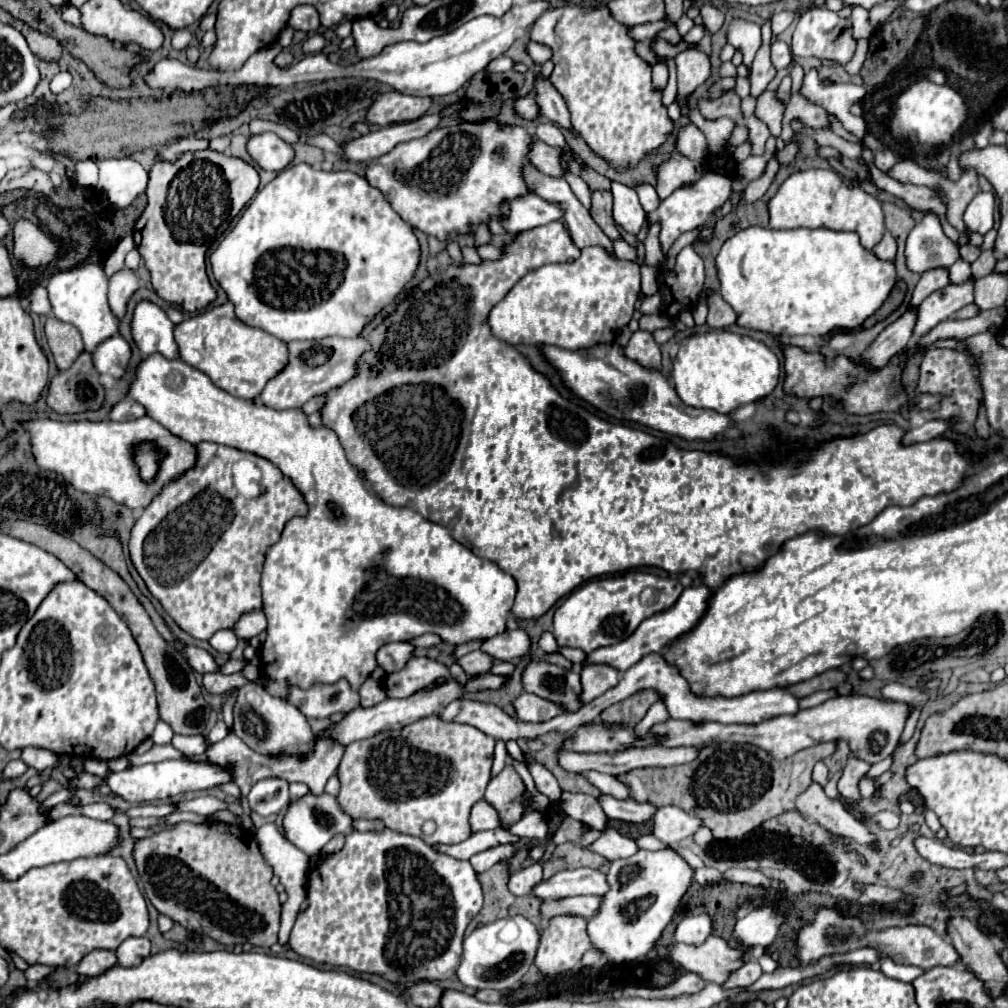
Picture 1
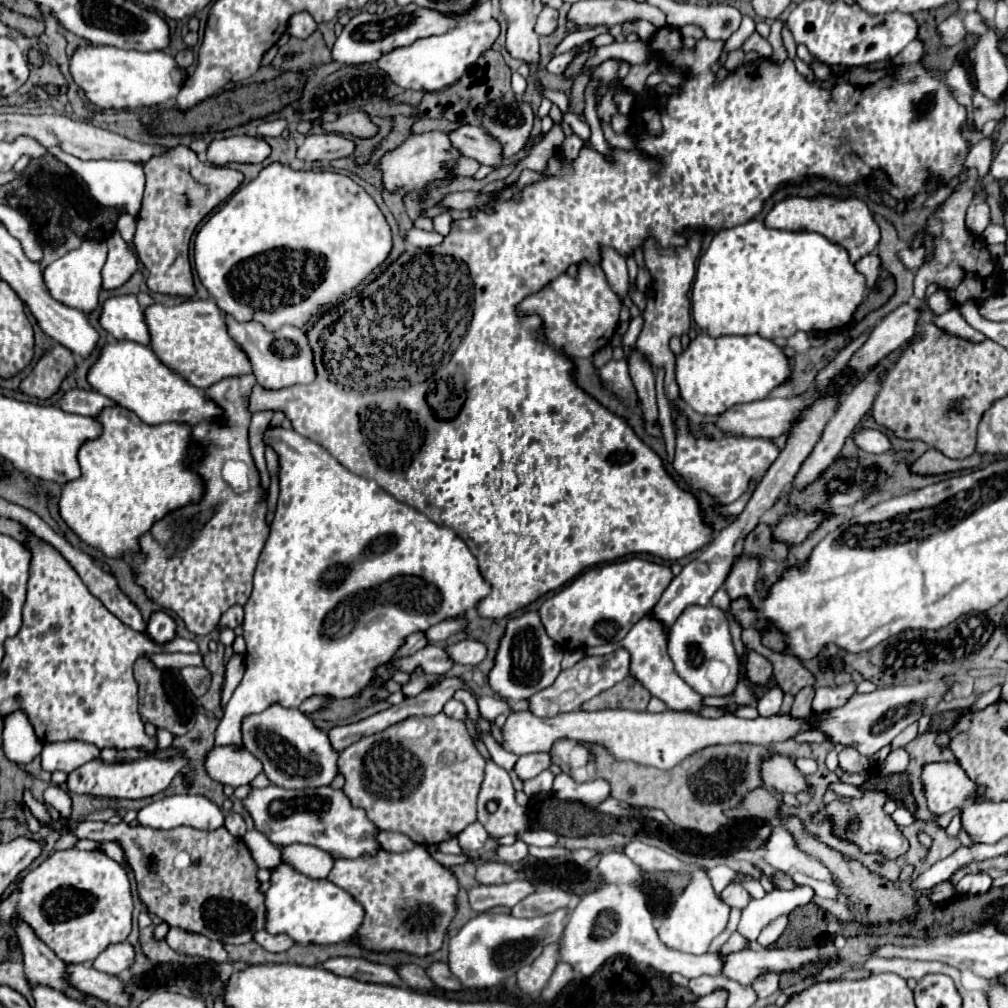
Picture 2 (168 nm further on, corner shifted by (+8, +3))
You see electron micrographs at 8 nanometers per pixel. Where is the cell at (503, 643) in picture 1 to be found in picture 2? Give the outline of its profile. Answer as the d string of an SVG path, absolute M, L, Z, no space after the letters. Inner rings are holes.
M460 640L456 644L444 646L446 654L452 658L456 664L478 664L486 656L486 646L476 642L476 640Z

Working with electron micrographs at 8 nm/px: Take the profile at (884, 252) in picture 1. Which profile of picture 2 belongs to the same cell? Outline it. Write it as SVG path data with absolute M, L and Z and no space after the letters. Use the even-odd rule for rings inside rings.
M868 254L868 256L864 256L862 260L856 262L856 270L858 270L860 274L864 274L864 278L866 278L866 288L870 290L870 288L874 286L876 278L878 278L880 258L878 258L876 254Z

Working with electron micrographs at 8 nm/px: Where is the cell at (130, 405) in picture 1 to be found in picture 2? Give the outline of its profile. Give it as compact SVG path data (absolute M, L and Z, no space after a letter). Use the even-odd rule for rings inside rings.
M68 390L64 392L56 402L64 412L80 414L80 416L96 416L106 406L114 406L112 400L106 396L100 396L92 390Z

